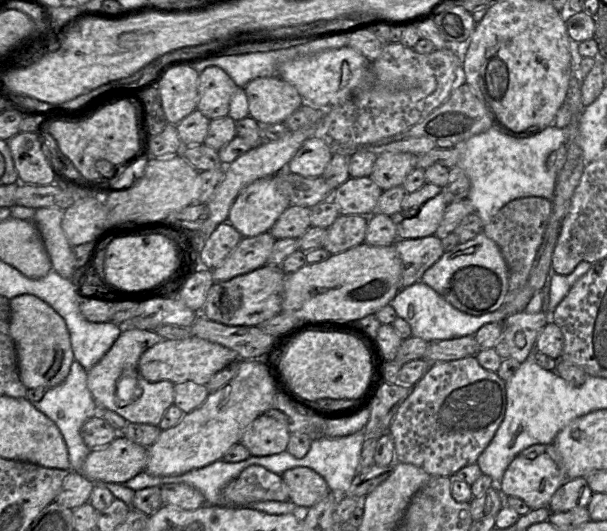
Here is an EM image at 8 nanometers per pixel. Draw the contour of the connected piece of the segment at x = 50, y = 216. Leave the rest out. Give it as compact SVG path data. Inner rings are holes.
M38 208L33 223L41 234L52 269L71 280L75 271L74 252L62 229L64 211L59 208Z

